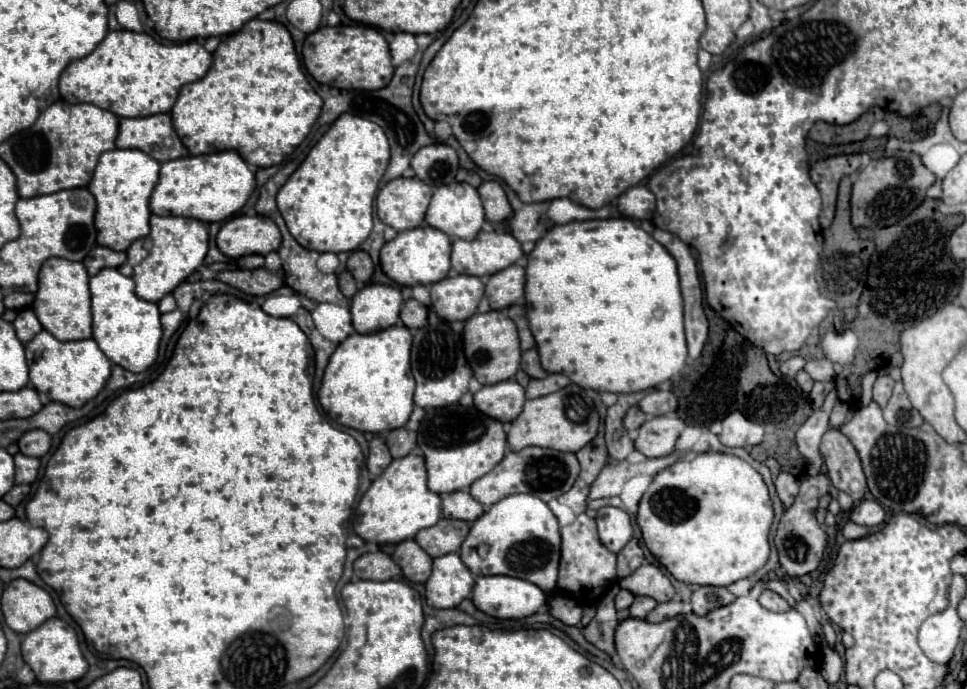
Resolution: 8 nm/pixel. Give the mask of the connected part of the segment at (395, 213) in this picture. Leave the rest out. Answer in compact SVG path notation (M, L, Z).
M418 178L390 180L376 198L378 216L394 230L410 230L424 224L432 188Z

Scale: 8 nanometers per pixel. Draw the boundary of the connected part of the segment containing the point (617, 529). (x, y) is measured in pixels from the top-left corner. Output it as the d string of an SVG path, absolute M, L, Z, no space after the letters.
M614 506L600 508L596 522L602 544L612 552L620 552L632 538L632 518L622 508Z

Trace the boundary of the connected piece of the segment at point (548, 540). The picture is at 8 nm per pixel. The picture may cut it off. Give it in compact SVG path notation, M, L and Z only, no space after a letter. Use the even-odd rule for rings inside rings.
M512 494L496 502L488 512L484 512L470 528L462 548L462 562L470 568L474 576L504 574L528 580L540 586L544 592L556 588L558 562L560 562L560 526L548 504L532 494ZM480 542L490 544L486 558L480 558L476 546Z

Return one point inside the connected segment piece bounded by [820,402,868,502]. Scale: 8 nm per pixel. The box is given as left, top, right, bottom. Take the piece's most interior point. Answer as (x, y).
(843, 467)

